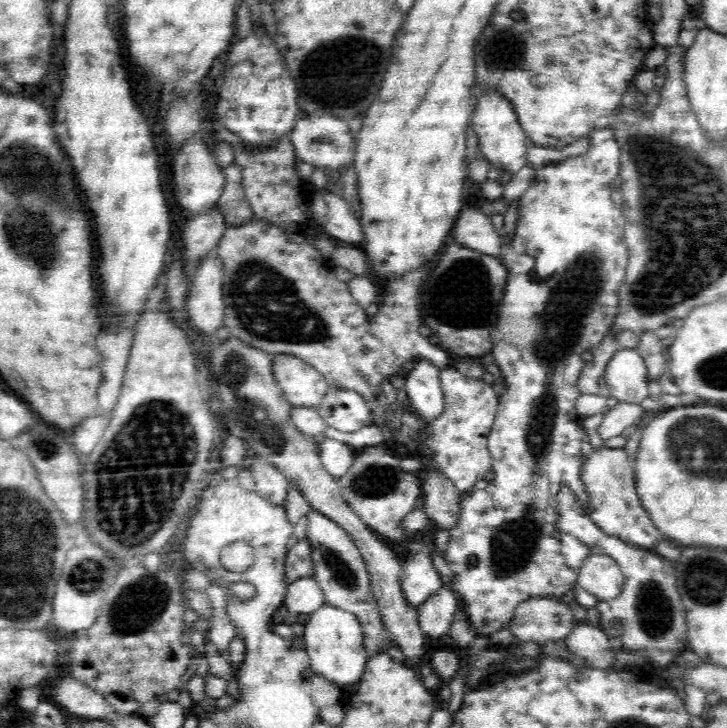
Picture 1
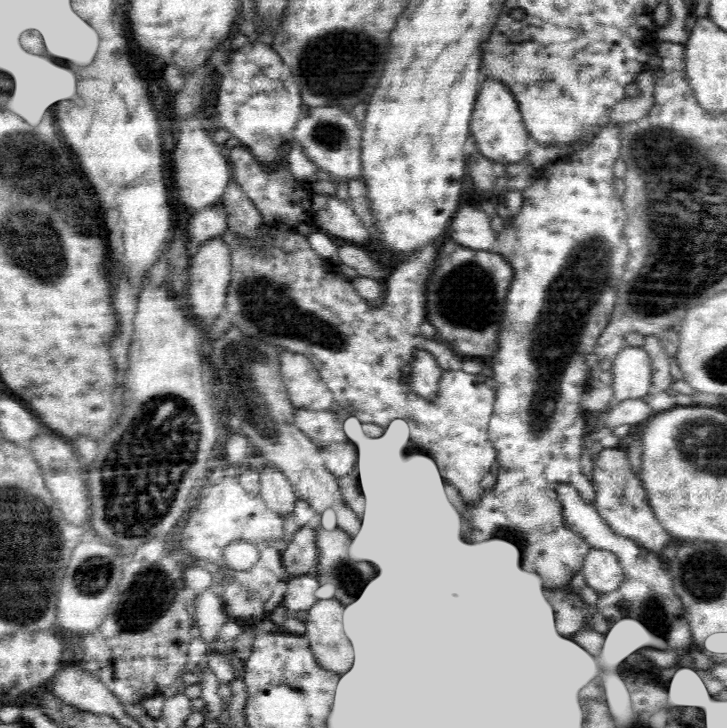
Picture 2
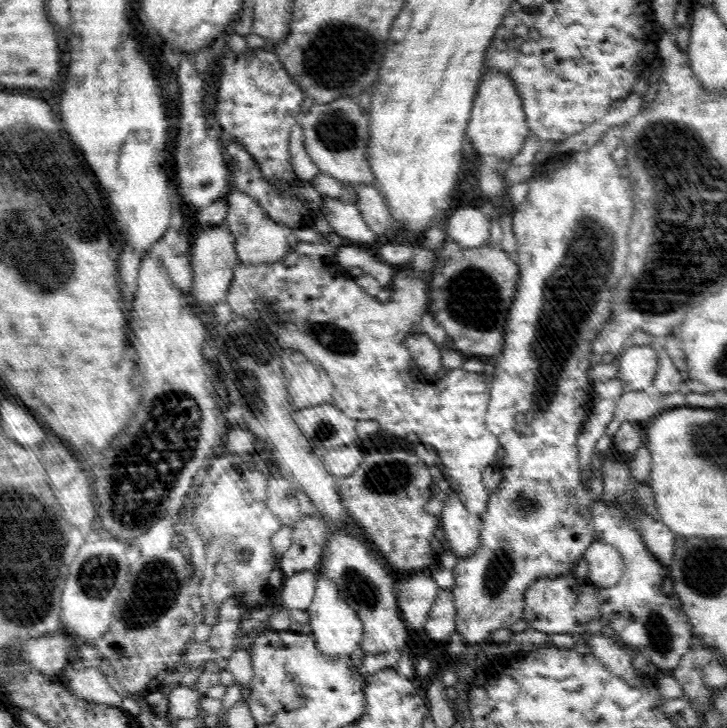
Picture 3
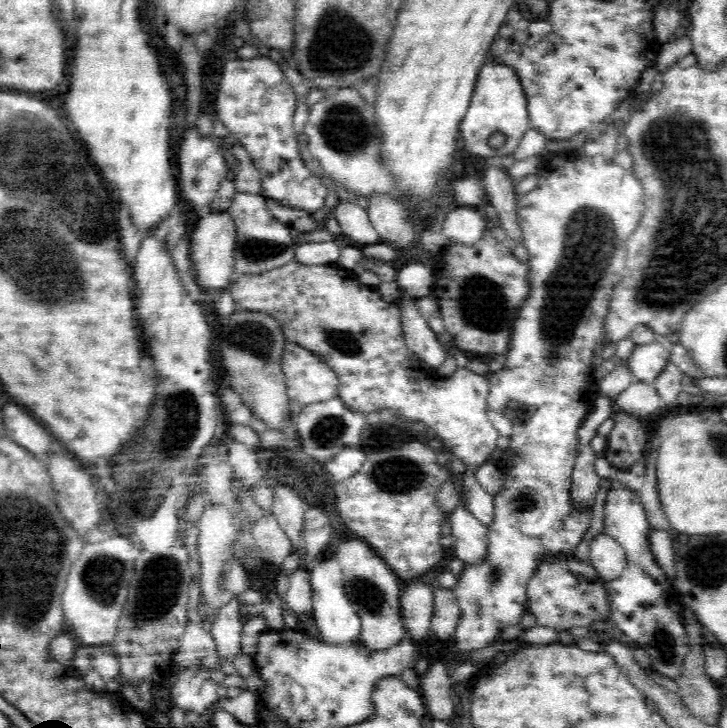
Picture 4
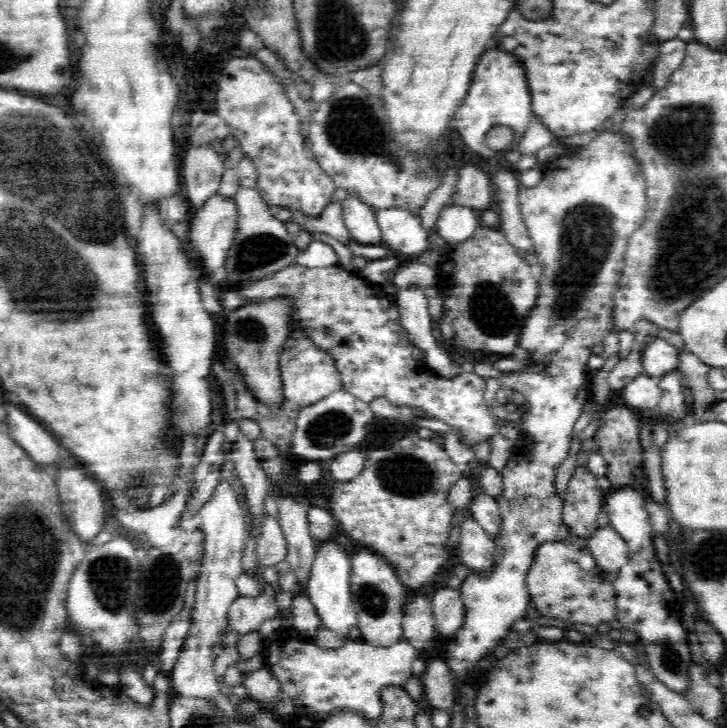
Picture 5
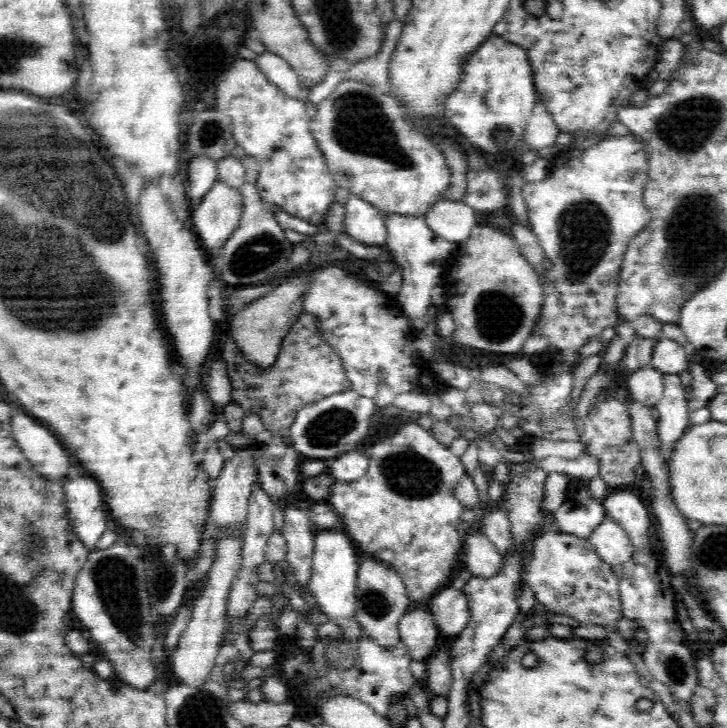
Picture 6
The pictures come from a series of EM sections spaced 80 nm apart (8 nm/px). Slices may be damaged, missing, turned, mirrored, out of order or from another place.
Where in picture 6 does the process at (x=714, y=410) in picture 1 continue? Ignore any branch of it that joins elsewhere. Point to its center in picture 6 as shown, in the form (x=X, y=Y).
(x=720, y=475)

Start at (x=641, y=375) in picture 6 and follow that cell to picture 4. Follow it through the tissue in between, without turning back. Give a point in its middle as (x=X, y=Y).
(x=640, y=400)

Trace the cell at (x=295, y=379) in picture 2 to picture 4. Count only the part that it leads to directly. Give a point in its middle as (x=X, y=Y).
(x=309, y=381)

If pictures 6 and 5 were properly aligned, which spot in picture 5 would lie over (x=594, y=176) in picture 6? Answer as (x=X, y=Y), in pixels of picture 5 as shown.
(x=594, y=176)

